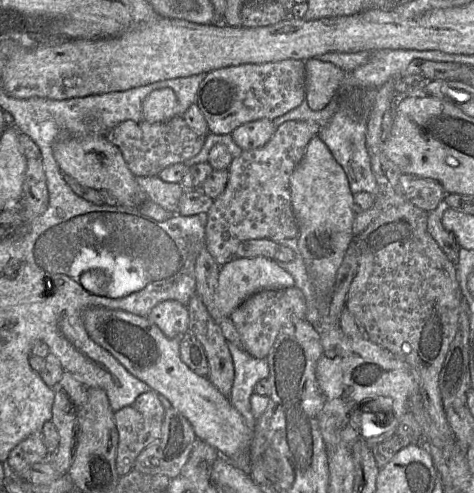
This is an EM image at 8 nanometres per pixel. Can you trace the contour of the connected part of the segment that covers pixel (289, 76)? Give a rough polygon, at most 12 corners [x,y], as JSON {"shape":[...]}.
{"shape":[[305,61],[205,75],[210,133],[273,120],[305,100]]}

